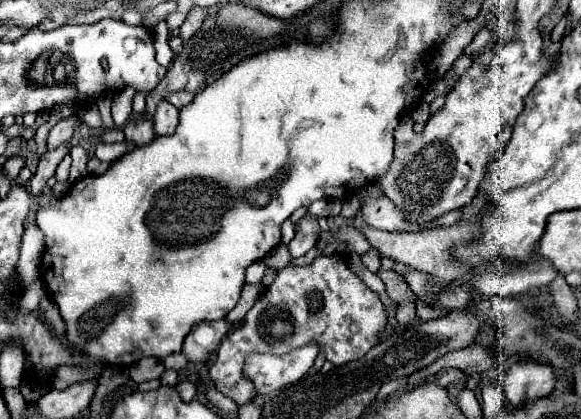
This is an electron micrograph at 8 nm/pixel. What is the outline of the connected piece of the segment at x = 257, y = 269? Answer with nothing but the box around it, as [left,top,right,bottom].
[245,261,267,283]

